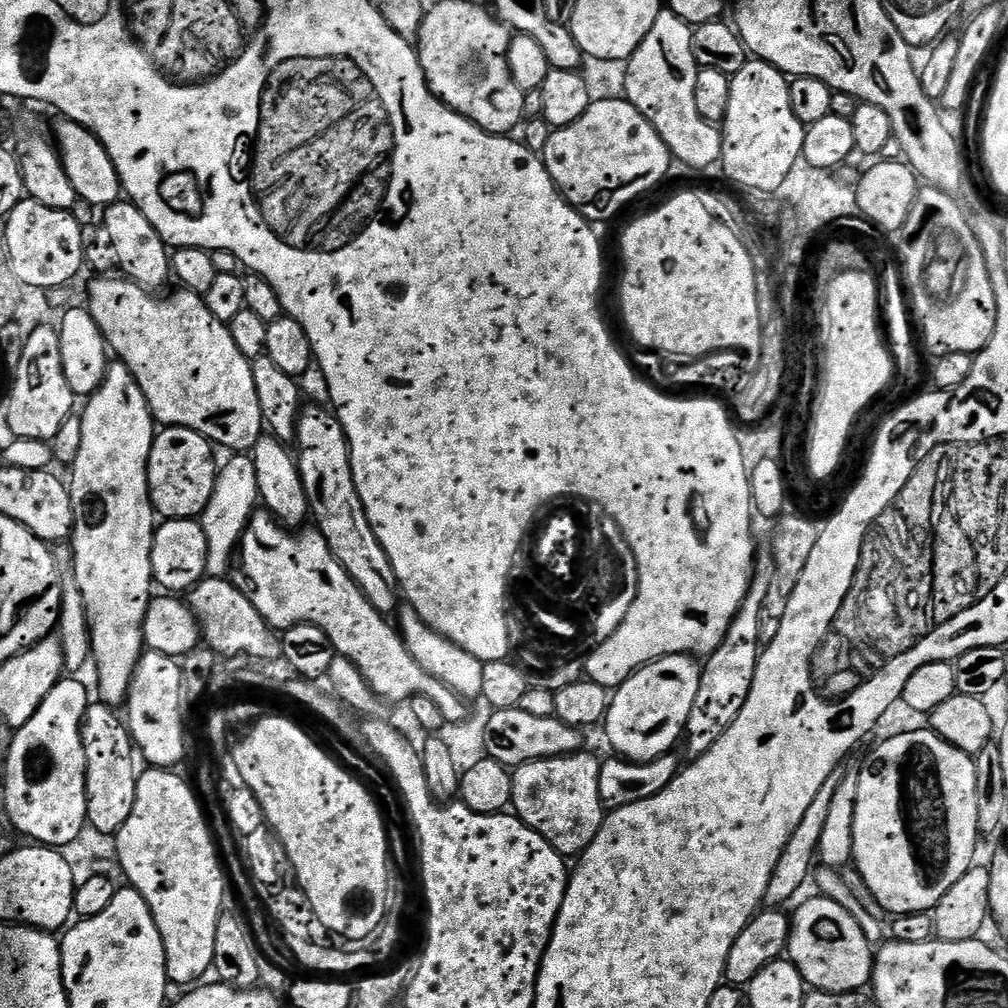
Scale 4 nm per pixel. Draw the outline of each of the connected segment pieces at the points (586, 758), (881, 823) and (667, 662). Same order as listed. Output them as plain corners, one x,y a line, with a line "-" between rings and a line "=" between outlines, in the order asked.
581,750
572,755
526,762
512,772
511,807
515,815
523,824
542,834
542,838
565,858
576,858
585,852
604,821
606,805
600,793
601,763
601,757
=
927,727
916,728
913,732
900,732
889,740
884,740
868,756
864,768
859,769
860,781
858,782
858,806
854,810
854,850
852,858
855,871
864,879
864,885
870,890
873,898
880,903
885,913
893,917
914,914
915,912
932,912
946,898
946,890
962,878
969,868
973,867
976,856
976,843
982,840
978,826
978,778
976,777
976,762
969,753
950,746
950,742
943,740
938,733
=
663,656
661,660
650,662
620,687
611,693
612,701
608,707
608,716
604,719
602,731
608,735
612,748
617,757
630,760
634,764
645,764
656,760
659,756
667,756
673,751
676,743
681,743
685,735
690,710
694,710
694,698
698,698
698,686
702,664
695,656

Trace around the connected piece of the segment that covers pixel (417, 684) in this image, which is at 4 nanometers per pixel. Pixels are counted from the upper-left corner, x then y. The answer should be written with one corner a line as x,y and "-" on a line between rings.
257,510
252,513
250,522
244,531
244,539
238,549
238,568
244,575
244,580
239,581
239,586
254,602
254,610
266,618
266,622
274,629
283,630
293,628
299,624
313,624
322,629
330,638
337,656
344,656
350,662
360,667
368,683
385,701
403,700
408,702
416,695
428,695
431,701
436,702
442,712
446,725
462,723
470,716
470,704
465,697
459,696
446,682
423,672
418,662
410,654
407,644
404,643
403,635
395,627
387,624
385,613
379,612
362,594
362,590
350,578
350,574
334,558
326,538
315,527
308,526
303,530
285,528
271,512

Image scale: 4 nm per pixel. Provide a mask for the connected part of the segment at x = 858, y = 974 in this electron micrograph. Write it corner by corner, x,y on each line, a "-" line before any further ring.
816,896
808,900
790,916
792,934
788,938
787,959
795,964
802,974
805,985
817,992
858,992
867,989
872,983
872,966
874,963
874,944
868,941
864,928
852,917
848,908
843,908
836,900
828,896

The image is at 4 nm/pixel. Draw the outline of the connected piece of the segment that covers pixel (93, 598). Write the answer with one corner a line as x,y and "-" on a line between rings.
112,362
108,365
108,373
104,379
104,385
95,392
93,396
87,397
88,404
82,411
80,421
82,422
82,450
78,450
78,458
70,466
72,480
70,487
72,489
72,505
74,506
74,518
76,519
76,528
72,531
70,547
72,549
72,567
78,586
82,590
82,602
86,602
86,618
88,619
88,629
92,631
92,658
91,663
96,664
96,684
100,687
99,699
105,704
120,706
127,701
128,693
132,690
132,679
136,677
136,667
140,665
140,657
146,651
144,639
144,623
148,607
152,605
154,599
154,581
152,579
152,551
154,550
154,534
158,527
158,517
156,510
152,506
150,490
148,489
148,463
150,462
150,450
152,443
156,441
158,425
152,418
152,411
146,402
146,394
142,394
142,386
130,374
130,370
122,363

